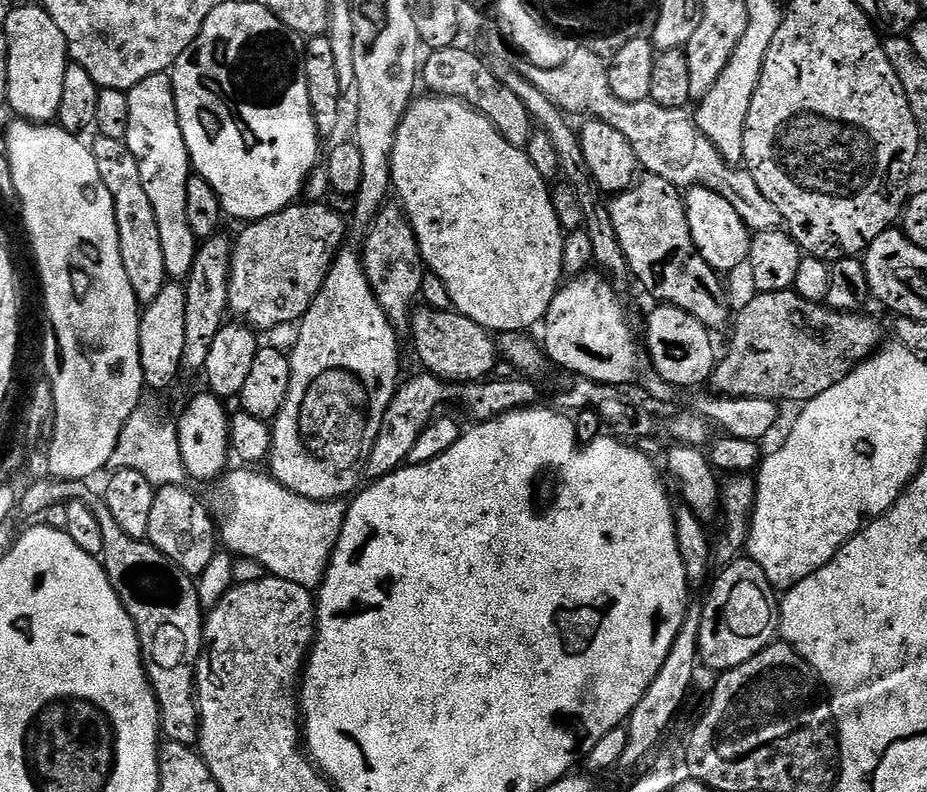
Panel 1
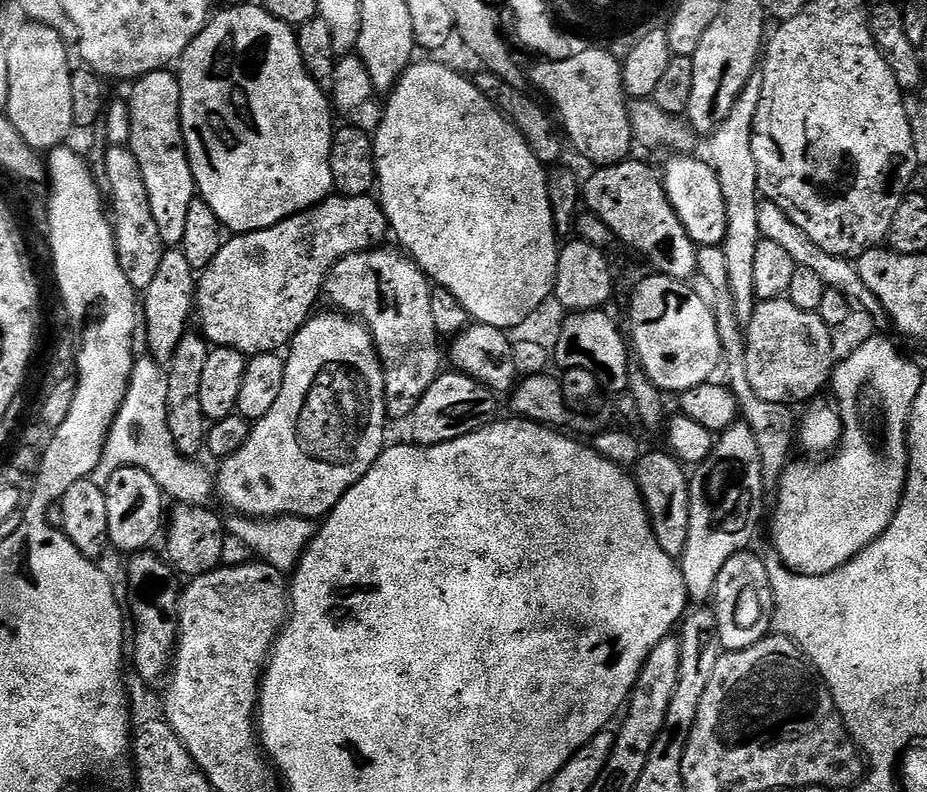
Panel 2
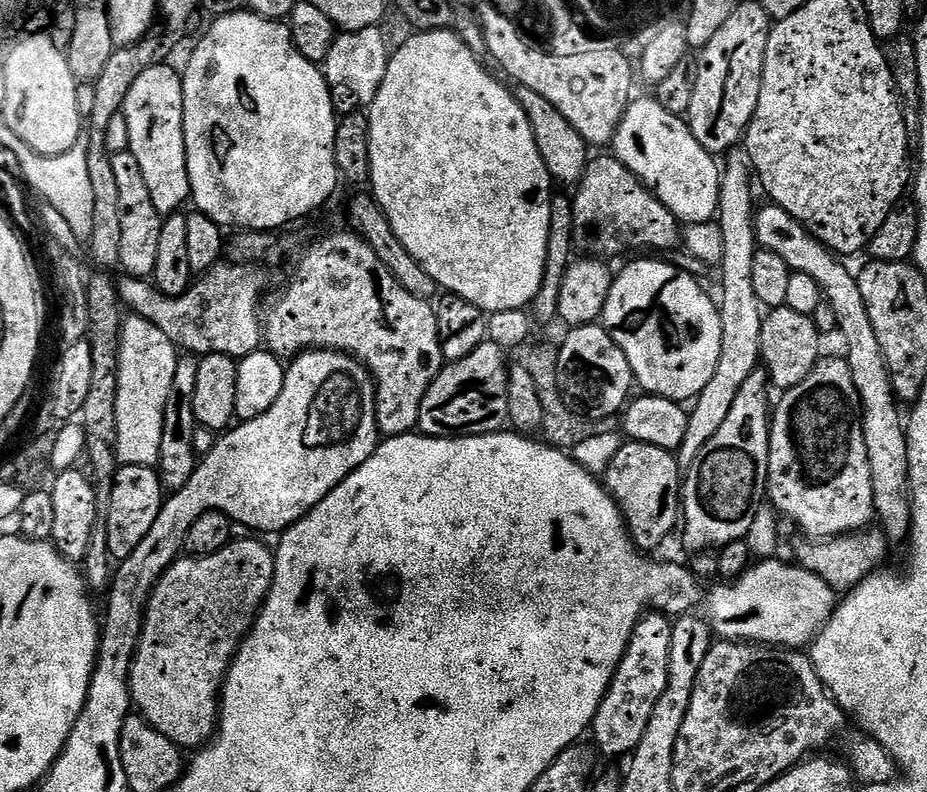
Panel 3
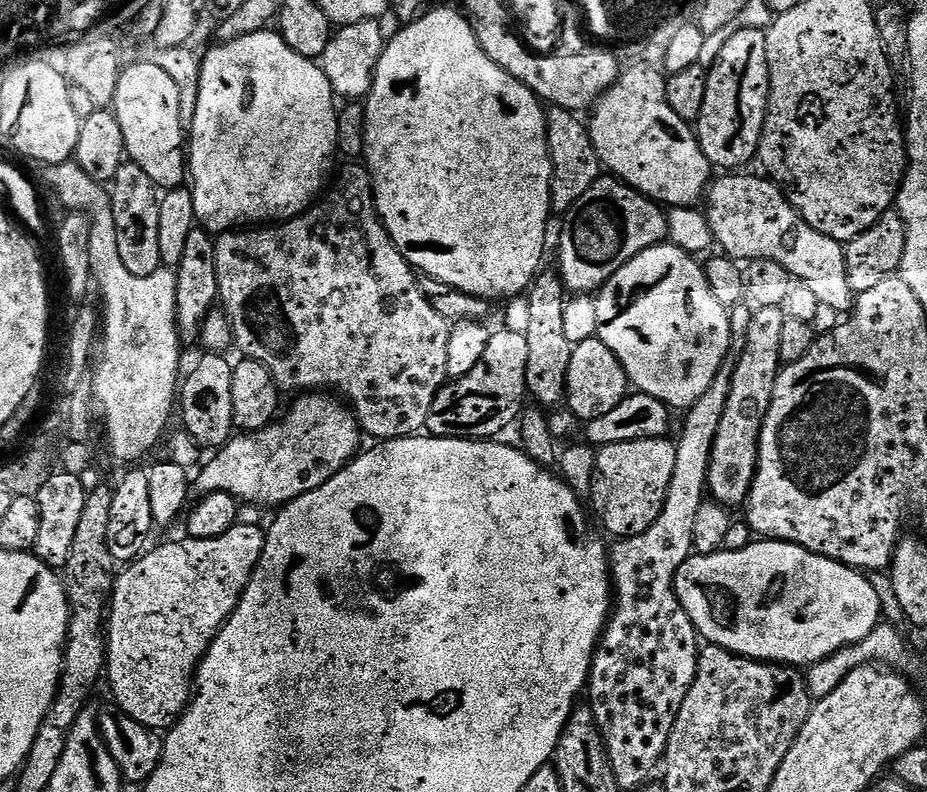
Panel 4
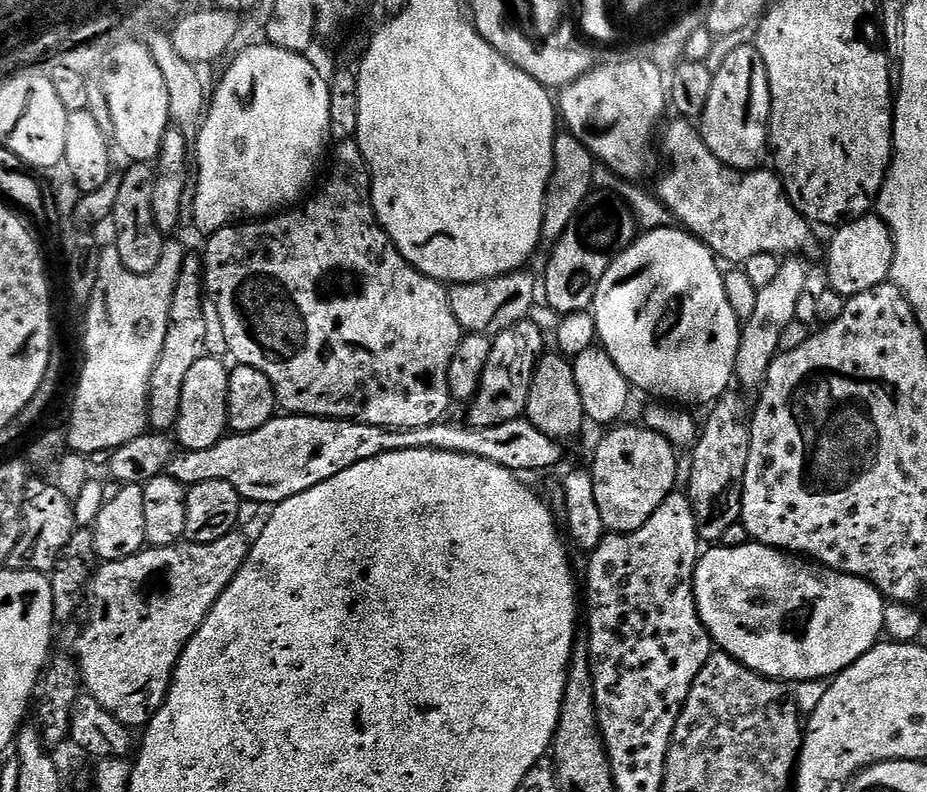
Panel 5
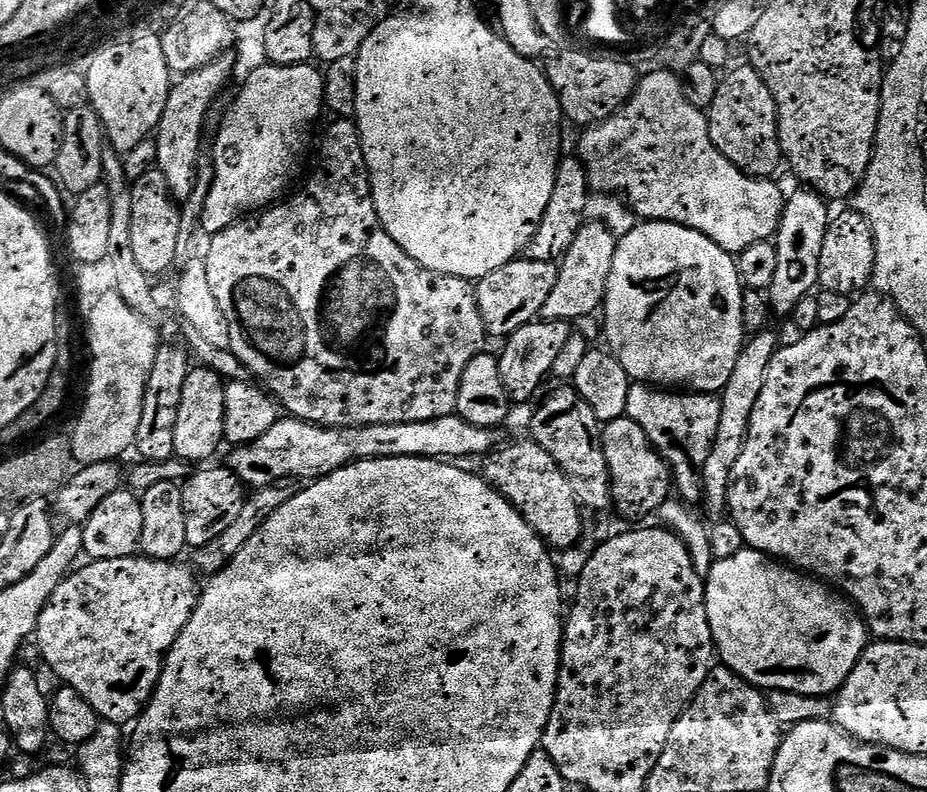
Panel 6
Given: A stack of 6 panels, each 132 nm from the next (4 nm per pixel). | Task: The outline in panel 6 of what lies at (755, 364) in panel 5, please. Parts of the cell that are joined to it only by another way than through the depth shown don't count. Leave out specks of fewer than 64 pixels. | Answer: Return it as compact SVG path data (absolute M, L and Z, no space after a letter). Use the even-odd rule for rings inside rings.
M800 190L787 197L784 216L776 231L774 243L778 250L778 266L774 270L774 282L770 289L771 311L780 318L788 318L795 313L798 302L804 296L813 295L820 283L820 263L822 262L822 242L826 242L826 230L830 223L829 201L819 192Z

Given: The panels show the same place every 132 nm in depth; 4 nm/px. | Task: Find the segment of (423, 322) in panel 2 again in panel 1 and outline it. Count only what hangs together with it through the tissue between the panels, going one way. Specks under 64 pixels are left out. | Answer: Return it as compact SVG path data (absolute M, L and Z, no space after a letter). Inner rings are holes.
M388 202L376 213L367 232L368 237L364 240L364 248L362 247L366 278L370 282L373 294L376 295L377 302L388 315L388 321L392 323L393 328L407 329L414 305L417 303L415 300L418 300L420 296L422 278L426 271L412 224L408 221L408 217L405 216L404 209L399 203Z

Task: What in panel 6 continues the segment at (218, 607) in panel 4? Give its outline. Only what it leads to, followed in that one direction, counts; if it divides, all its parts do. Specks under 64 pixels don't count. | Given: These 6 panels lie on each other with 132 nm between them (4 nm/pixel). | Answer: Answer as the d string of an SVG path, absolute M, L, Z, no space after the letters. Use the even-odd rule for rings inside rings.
M137 554L126 558L93 560L85 568L77 567L56 587L38 618L34 641L44 660L61 676L67 687L78 690L101 721L131 725L152 699L164 669L164 660L178 634L190 622L200 601L201 581L187 563L176 560L151 560Z

